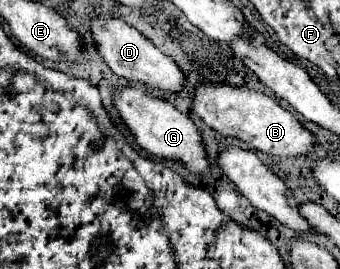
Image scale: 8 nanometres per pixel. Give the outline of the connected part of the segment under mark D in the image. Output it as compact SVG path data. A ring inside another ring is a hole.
M97 18L91 22L91 34L95 38L95 44L97 44L101 58L107 62L107 66L117 76L141 82L149 88L173 92L173 94L179 94L185 90L187 78L185 78L183 70L169 56L165 56L157 46L153 46L151 40L147 40L141 32L137 32L133 26L125 24L123 20L115 20L115 18L99 20Z

